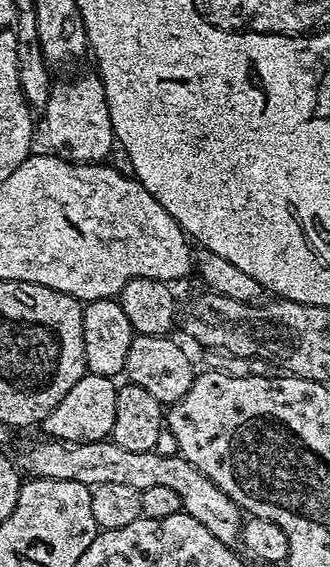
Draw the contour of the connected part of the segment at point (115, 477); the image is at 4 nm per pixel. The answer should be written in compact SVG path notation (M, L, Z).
M43 440L40 446L25 447L20 452L19 458L17 454L17 462L22 473L31 478L77 480L77 484L85 484L92 488L101 484L126 484L128 488L137 488L138 490L154 488L156 484L162 484L165 488L173 488L173 492L177 492L177 496L181 496L183 510L186 514L193 516L193 520L201 520L201 524L205 524L205 528L209 528L209 532L213 532L213 536L217 540L221 540L221 544L232 548L238 547L243 537L244 511L240 510L236 502L229 496L225 496L225 492L221 492L221 488L217 488L217 484L213 480L209 480L209 476L205 476L197 468L193 468L193 464L189 464L181 456L176 456L174 453L172 453L173 455L159 453L158 449L149 452L129 452L126 448L121 448L116 442L110 440L102 442Z

